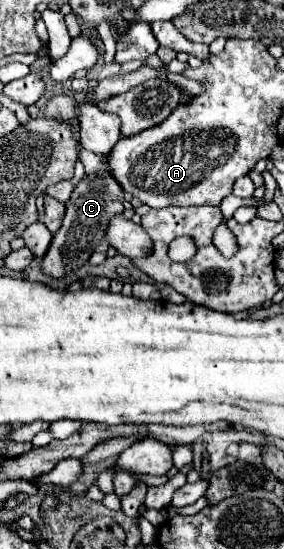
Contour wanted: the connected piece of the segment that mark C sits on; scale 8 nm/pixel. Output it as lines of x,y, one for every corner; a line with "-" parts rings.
81,153
79,161
85,165
85,177
73,189
67,205
67,213
63,219
63,227
53,235
51,247
43,257
43,271
55,279
63,279
67,273
77,271
83,263
89,261
95,247
107,233
107,225
115,215
123,213
123,187
111,175
107,155

